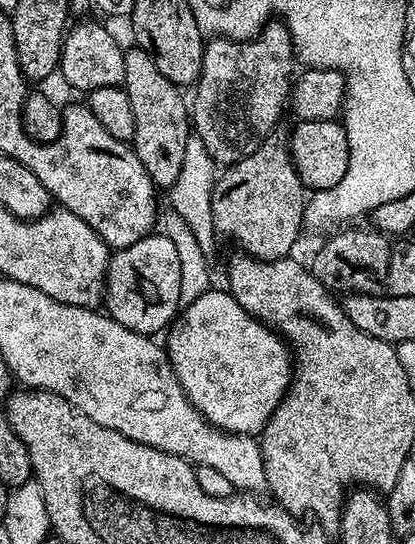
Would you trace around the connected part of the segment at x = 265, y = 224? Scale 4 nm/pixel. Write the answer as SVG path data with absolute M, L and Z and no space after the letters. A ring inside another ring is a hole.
M278 123L262 139L261 146L242 161L228 166L213 189L213 228L230 237L242 254L261 261L277 261L294 251L297 236L303 233L307 190L299 179L289 154L290 126Z

